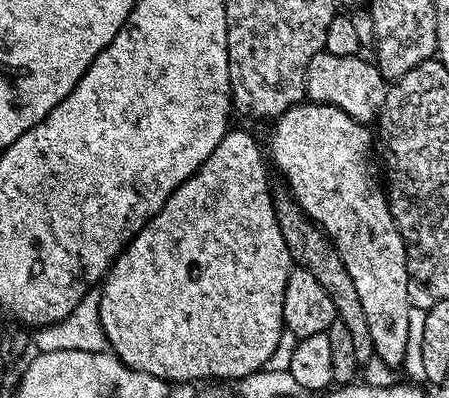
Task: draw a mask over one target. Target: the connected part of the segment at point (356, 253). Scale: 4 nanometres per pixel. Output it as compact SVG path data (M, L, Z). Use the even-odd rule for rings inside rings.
M309 101L290 107L284 114L277 116L273 123L274 140L270 143L270 151L274 154L275 165L282 170L282 175L290 186L289 194L305 211L307 218L325 232L342 256L347 273L352 277L360 295L360 302L367 311L375 356L381 358L384 365L390 368L401 368L406 361L405 349L408 346L408 311L411 307L408 301L408 285L412 280L410 271L406 268L406 246L390 212L390 201L380 178L376 147L374 155L374 147L370 144L371 128L348 117L344 109Z

